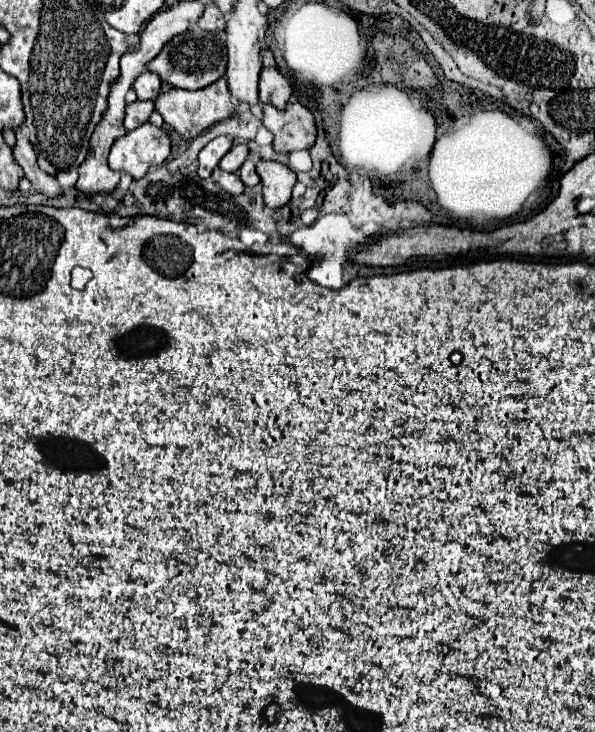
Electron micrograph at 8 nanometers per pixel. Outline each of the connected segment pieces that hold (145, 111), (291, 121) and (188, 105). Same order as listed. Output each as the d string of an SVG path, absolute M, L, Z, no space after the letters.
M136 100L134 104L128 104L128 106L126 106L124 128L126 128L126 130L134 130L134 128L138 128L140 124L148 122L148 118L150 118L152 112L154 112L154 102L150 102L150 100L146 100L146 102Z
M288 102L284 110L264 104L262 124L274 134L276 152L292 152L310 148L316 140L314 116L298 102Z
M222 76L220 80L216 80L214 84L202 88L202 90L176 90L170 88L166 92L162 92L156 98L156 110L162 114L164 122L168 126L172 126L178 134L182 134L184 138L194 138L202 132L206 132L212 124L228 118L232 114L232 102L230 102L230 92L226 86L226 76Z

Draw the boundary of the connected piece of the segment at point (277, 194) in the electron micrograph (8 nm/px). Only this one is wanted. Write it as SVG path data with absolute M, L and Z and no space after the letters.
M258 160L256 172L262 180L262 196L270 208L280 208L288 204L292 196L292 186L296 174L282 162L276 160Z

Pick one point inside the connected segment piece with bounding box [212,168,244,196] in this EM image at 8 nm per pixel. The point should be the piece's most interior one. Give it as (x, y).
(231, 183)

